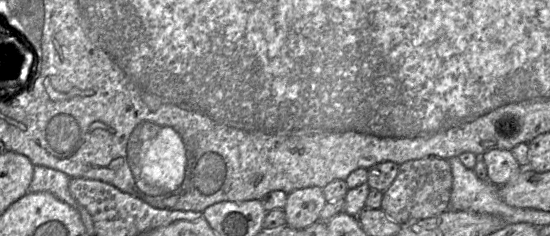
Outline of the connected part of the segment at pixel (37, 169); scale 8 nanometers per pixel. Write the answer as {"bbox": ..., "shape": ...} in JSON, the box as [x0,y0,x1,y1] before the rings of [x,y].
{"bbox":[27,165,79,209],"shape":[[[35,165],[27,192],[50,192],[59,200],[77,209],[77,204],[79,203],[69,192],[69,180],[70,177],[62,171]]]}

